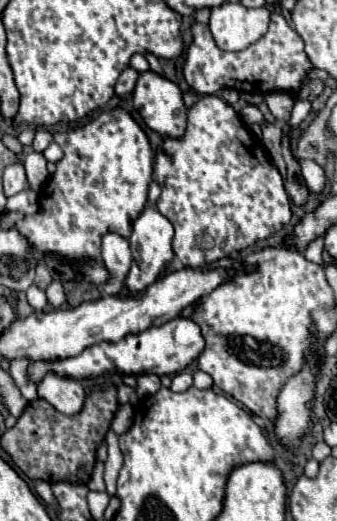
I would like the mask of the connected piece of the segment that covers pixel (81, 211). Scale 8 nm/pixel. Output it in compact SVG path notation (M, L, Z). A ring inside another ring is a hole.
M113 108L101 112L89 124L73 128L69 132L55 132L55 142L63 150L63 158L57 162L57 170L41 190L41 212L25 216L17 226L29 242L33 242L41 252L53 252L63 258L101 258L101 238L107 232L117 232L125 238L131 234L133 220L147 204L147 188L153 172L153 150L149 138L133 116L125 108Z

